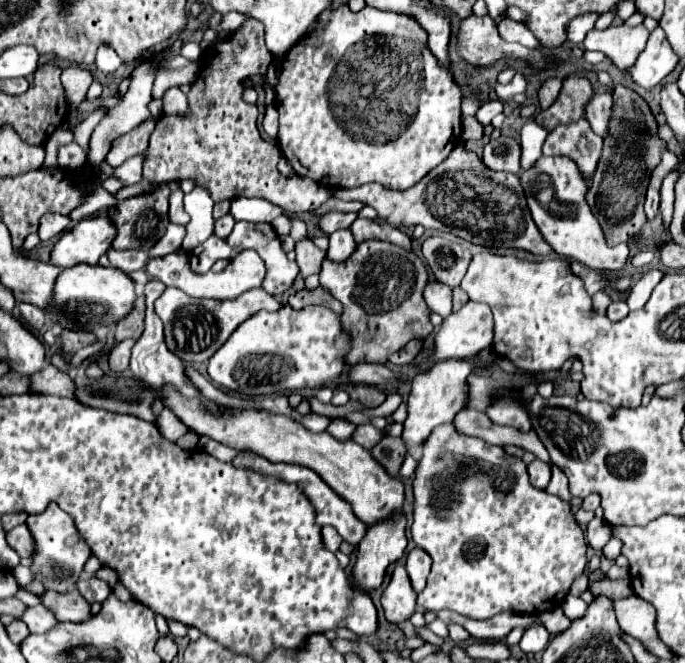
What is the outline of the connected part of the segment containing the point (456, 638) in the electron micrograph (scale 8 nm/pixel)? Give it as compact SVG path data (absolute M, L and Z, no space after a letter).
M451 624L451 626L449 626L449 638L451 638L455 644L463 646L467 640L471 640L471 634L469 634L469 632L467 632L463 626Z

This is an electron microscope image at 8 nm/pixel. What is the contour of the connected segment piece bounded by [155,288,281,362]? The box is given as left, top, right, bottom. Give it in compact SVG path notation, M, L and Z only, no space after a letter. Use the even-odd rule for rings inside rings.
M167 288L155 302L155 312L165 324L167 348L183 362L207 362L233 334L233 330L259 310L277 310L281 304L263 288L249 290L235 300L201 300L183 294L179 288Z

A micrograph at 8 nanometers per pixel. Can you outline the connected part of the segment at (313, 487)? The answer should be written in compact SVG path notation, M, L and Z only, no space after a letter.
M245 450L245 452L237 452L237 456L233 458L233 464L237 464L239 468L251 468L251 470L255 470L255 472L259 472L259 474L275 476L275 478L279 478L281 482L289 482L289 484L301 486L303 494L309 498L309 502L311 502L313 508L315 508L315 514L317 514L315 522L317 522L319 526L333 526L345 542L357 546L357 544L361 542L363 534L367 534L367 526L353 514L351 506L349 506L341 496L337 496L337 494L321 480L321 476L315 474L313 470L303 468L303 466L293 466L293 464L273 464L273 462L269 462L267 458L259 458L259 456L255 456L255 454L247 454L247 450Z

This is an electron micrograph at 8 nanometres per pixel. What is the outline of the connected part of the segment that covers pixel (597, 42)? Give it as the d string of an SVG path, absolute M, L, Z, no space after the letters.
M625 24L621 26L609 26L605 30L591 30L583 42L585 50L599 50L605 52L621 70L635 64L639 52L645 48L645 42L649 38L649 30L641 24L635 28L629 28Z

